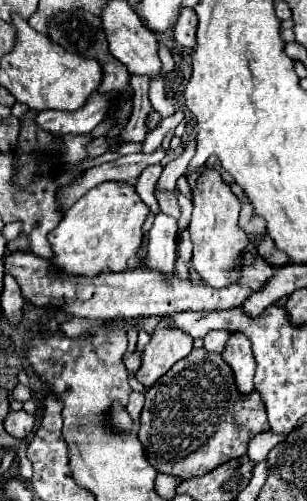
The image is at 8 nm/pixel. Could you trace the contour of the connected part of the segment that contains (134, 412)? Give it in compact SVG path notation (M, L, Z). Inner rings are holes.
M131 391L129 395L129 401L126 406L126 410L130 414L133 421L136 423L139 422L140 420L140 413L144 406L144 402L145 402L144 394Z

